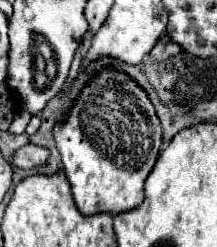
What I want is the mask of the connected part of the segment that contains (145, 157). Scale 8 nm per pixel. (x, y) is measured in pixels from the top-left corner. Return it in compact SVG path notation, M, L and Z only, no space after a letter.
M101 69L81 89L75 105L69 109L63 121L55 123L53 129L57 149L63 159L67 179L71 183L73 199L81 213L119 213L129 211L143 201L143 183L151 173L159 151L161 151L161 121L147 91L121 69Z

